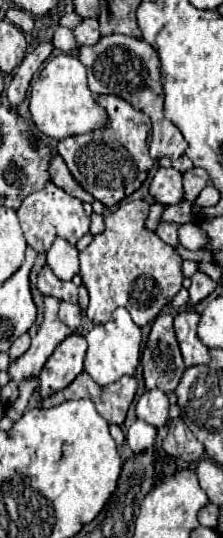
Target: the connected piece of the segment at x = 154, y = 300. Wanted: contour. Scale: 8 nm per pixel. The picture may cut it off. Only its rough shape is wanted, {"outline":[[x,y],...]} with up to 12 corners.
{"outline":[[124,201],[80,251],[86,317],[152,323],[182,289],[182,257]]}

